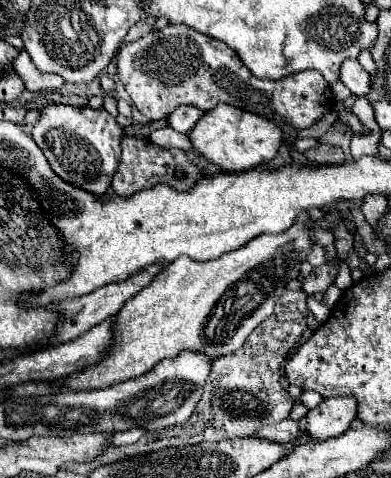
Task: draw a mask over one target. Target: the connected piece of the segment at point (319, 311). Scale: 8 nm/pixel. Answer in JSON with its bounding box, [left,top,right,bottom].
[308,296,332,324]

